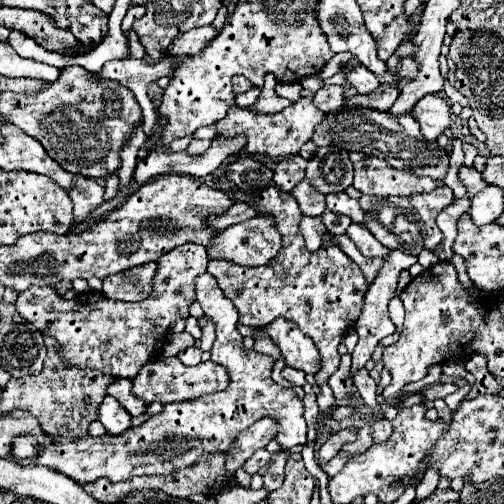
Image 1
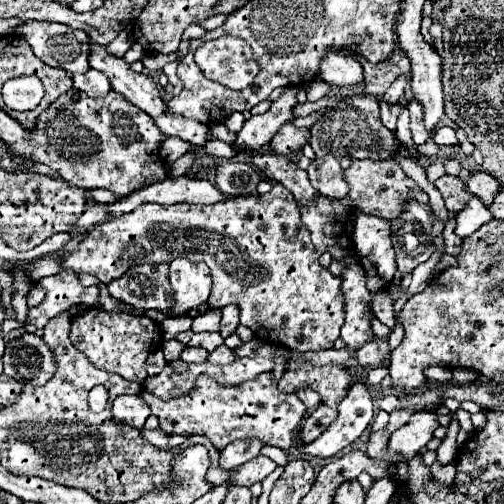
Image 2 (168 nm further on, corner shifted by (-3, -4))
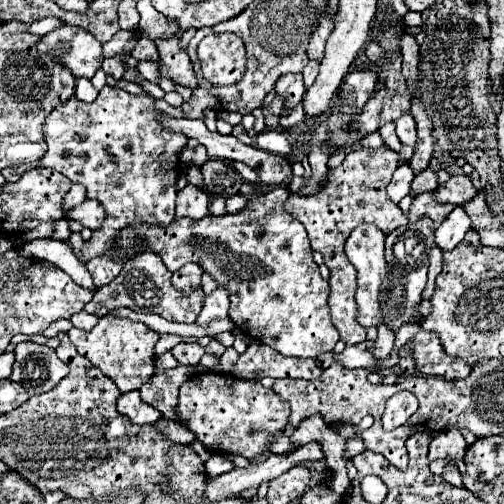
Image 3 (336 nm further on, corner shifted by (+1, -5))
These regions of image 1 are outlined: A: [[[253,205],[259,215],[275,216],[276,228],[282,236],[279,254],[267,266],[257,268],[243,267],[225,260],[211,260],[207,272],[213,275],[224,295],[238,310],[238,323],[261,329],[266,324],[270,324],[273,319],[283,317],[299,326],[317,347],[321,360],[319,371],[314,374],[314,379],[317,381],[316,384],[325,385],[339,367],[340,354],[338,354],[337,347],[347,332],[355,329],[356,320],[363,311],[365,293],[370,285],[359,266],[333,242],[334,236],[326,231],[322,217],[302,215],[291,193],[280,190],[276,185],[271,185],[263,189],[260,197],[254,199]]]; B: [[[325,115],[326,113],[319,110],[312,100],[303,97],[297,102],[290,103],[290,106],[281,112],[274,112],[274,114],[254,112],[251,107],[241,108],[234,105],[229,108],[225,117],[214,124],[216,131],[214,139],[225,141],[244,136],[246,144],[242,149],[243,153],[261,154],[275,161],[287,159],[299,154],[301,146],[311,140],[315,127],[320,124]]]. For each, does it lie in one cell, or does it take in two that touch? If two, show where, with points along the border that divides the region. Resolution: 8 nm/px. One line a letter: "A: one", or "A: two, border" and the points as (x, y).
A: two, border (302, 215), (298, 228), (309, 250), (320, 246), (326, 231)
B: one

